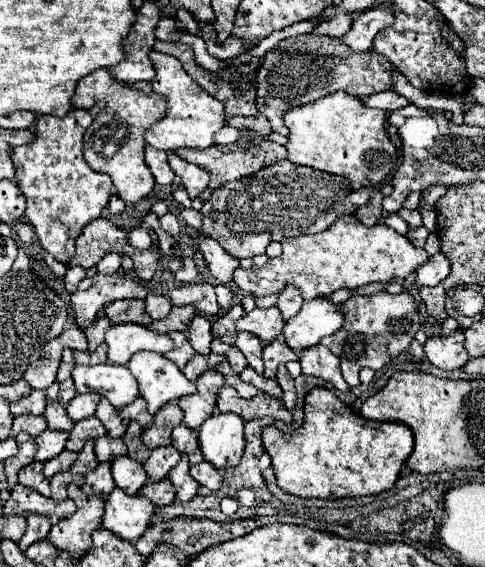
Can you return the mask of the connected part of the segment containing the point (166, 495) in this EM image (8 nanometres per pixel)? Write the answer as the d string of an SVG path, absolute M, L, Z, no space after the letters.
M160 479L158 483L146 483L140 493L148 499L152 499L154 505L168 505L174 501L174 485L170 483L170 479Z

